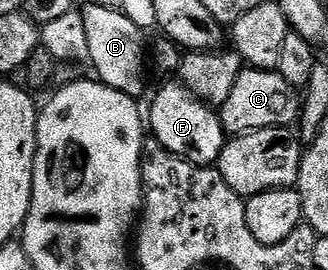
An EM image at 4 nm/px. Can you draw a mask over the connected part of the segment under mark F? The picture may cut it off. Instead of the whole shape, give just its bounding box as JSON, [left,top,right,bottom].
[149,83,225,167]

